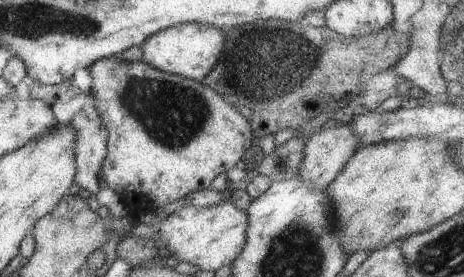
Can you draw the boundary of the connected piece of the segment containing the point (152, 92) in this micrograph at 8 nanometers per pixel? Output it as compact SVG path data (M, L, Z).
M119 57L98 60L89 67L94 106L108 132L107 154L102 162L102 183L114 190L130 213L138 216L154 212L186 194L209 188L213 180L229 169L243 165L242 159L252 145L252 126L214 90L196 80L160 72L150 64L126 61Z

